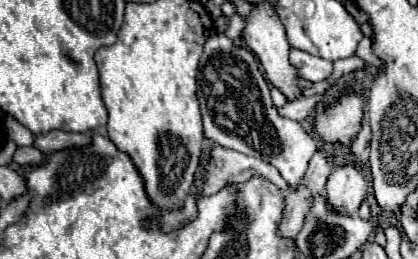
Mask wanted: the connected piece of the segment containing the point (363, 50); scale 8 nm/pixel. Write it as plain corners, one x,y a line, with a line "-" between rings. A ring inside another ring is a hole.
360,24
360,26
362,26
362,32
364,32
364,40
358,44
356,54
358,54
360,58
364,58
370,66
382,70
382,60
372,52
372,44
370,44
370,26
368,26
368,24

